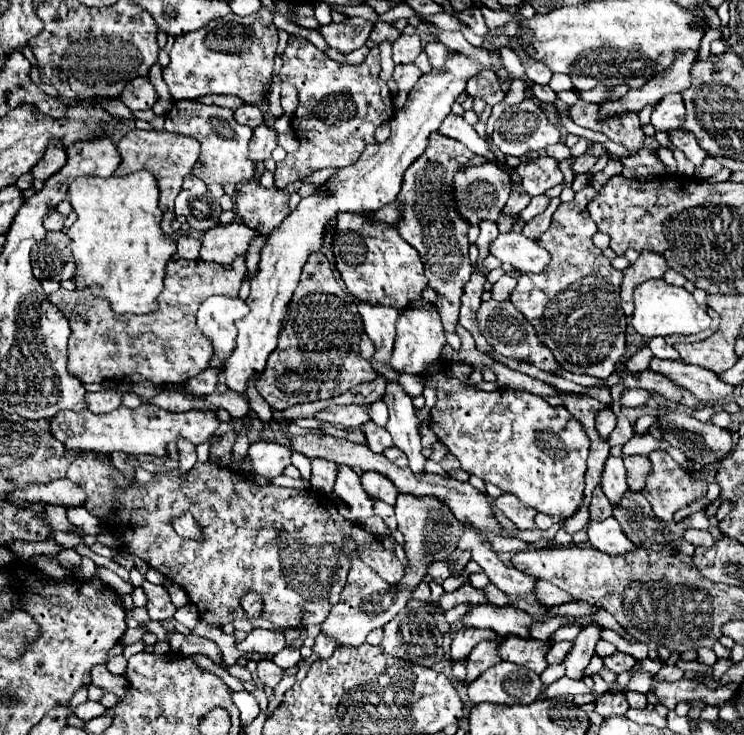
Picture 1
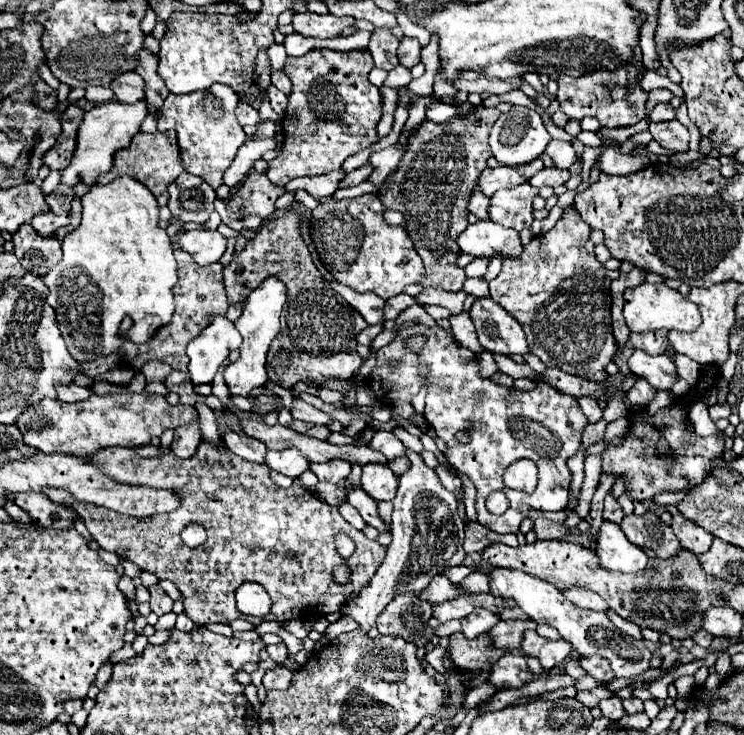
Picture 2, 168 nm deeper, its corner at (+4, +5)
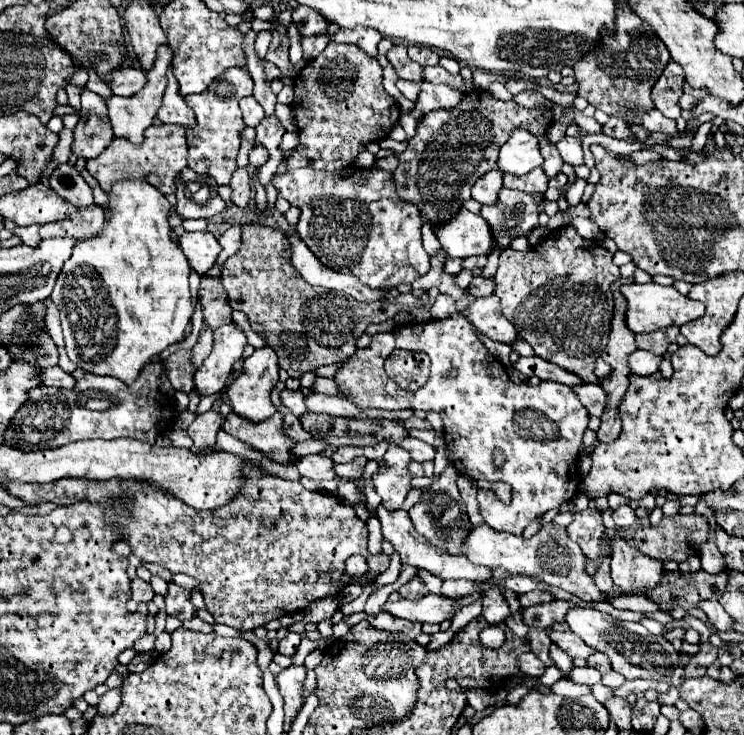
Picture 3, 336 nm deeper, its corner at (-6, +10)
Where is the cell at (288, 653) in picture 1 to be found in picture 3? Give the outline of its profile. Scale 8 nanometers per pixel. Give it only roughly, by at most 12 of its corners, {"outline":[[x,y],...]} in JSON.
{"outline":[[287,633],[279,641],[277,651],[281,655],[295,655],[299,633]]}

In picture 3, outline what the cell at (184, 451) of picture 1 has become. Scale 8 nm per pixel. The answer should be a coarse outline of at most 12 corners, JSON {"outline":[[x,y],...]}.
{"outline":[[217,411],[195,417],[189,437],[195,447],[213,447],[225,417]]}

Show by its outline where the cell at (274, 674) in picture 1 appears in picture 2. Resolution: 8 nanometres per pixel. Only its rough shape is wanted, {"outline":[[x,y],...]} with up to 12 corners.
{"outline":[[275,666],[265,672],[265,688],[285,690],[293,670]]}

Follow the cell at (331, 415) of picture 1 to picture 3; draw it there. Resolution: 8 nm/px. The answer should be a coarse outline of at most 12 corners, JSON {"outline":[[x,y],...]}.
{"outline":[[283,389],[281,397],[293,415],[307,411],[301,391]]}

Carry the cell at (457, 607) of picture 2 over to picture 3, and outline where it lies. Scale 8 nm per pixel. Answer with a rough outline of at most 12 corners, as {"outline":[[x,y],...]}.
{"outline":[[441,595],[387,601],[381,611],[417,623],[453,617],[453,599]]}

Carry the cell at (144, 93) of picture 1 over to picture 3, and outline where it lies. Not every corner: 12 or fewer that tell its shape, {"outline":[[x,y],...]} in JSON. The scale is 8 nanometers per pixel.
{"outline":[[135,67],[111,73],[111,91],[121,97],[143,89],[145,73]]}

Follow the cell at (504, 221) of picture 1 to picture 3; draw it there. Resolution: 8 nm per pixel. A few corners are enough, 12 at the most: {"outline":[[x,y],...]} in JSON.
{"outline":[[503,187],[481,207],[493,249],[537,225],[539,195]]}

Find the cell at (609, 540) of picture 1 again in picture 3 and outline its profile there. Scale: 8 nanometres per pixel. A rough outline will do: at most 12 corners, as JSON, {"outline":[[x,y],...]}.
{"outline":[[613,541],[611,579],[621,593],[651,591],[663,563]]}

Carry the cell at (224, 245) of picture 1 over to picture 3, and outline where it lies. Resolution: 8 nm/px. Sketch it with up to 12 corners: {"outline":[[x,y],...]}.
{"outline":[[209,231],[183,233],[183,249],[191,269],[205,275],[221,253]]}

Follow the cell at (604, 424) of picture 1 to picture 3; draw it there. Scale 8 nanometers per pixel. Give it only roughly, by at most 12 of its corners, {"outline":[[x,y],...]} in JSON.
{"outline":[[597,383],[575,385],[589,415],[601,417],[605,393]]}

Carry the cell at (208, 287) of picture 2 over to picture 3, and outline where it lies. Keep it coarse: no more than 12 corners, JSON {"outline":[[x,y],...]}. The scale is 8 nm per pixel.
{"outline":[[201,277],[205,325],[231,323],[231,307],[219,277]]}

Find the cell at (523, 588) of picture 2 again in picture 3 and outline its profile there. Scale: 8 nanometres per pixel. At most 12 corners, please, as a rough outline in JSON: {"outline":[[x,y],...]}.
{"outline":[[575,607],[567,625],[625,679],[683,681],[679,653],[641,623]]}

